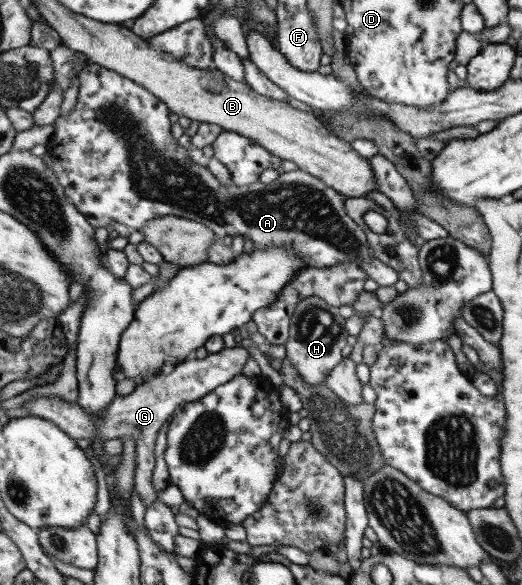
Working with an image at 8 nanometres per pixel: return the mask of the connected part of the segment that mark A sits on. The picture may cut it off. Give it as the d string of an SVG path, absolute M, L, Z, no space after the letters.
M93 62L83 66L77 80L78 94L73 111L59 117L53 124L56 131L50 142L50 166L58 174L59 183L65 187L67 197L90 218L95 228L120 222L130 230L141 231L147 222L171 214L210 226L221 238L241 236L251 240L261 250L269 250L271 246L287 246L289 250L293 248L295 254L299 254L299 258L303 258L311 268L331 268L343 262L355 262L379 287L388 287L397 282L397 273L391 267L371 257L373 250L369 231L347 212L344 194L327 186L323 179L298 168L280 173L277 179L267 185L260 181L243 186L233 182L223 185L209 168L193 163L189 148L183 148L171 132L169 114L172 110L145 86Z

